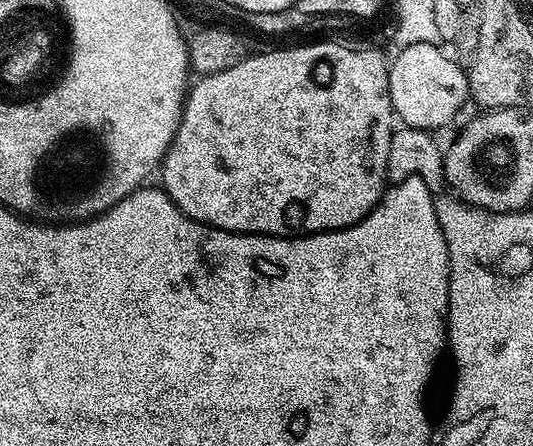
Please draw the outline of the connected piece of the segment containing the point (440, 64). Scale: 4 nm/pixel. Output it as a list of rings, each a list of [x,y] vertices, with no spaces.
[[[415,43],[406,45],[397,58],[392,58],[389,67],[389,98],[393,112],[402,126],[436,131],[445,125],[461,108],[469,97],[469,78],[436,44]]]

